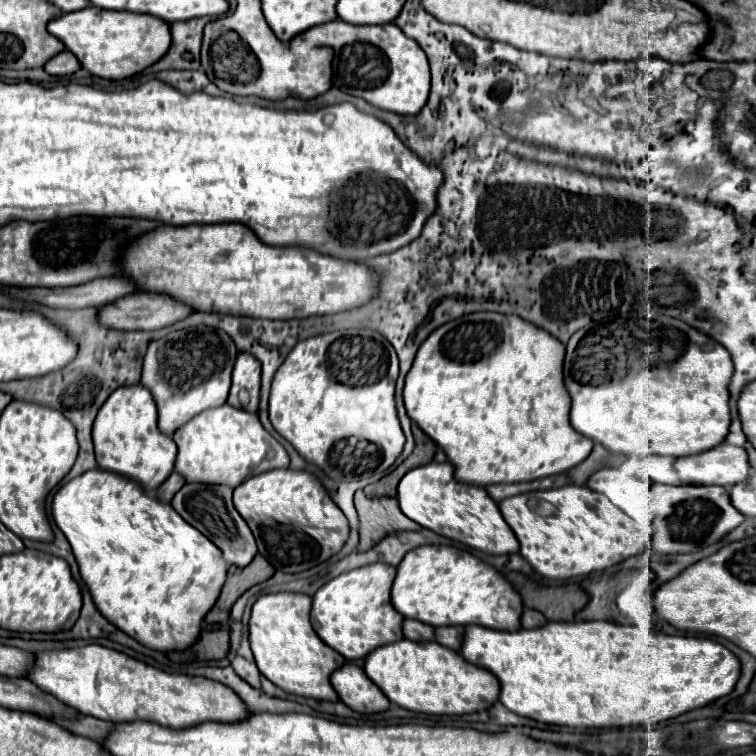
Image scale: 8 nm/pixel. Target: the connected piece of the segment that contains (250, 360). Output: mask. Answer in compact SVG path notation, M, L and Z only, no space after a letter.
M240 353L232 371L228 403L244 411L258 411L260 403L260 361L250 353Z

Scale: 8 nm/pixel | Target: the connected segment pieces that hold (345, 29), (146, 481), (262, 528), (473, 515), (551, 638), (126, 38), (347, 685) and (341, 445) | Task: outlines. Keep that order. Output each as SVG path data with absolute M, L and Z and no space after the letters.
M342 19L316 25L300 35L308 45L326 45L334 49L334 87L348 95L362 97L368 103L398 113L416 115L428 101L430 67L422 47L406 37L394 23L384 25L352 25Z
M142 385L118 387L96 417L96 427L92 429L96 461L102 469L124 475L144 487L144 491L154 491L168 479L174 469L176 443L172 437L158 431L158 415L152 393Z
M272 469L260 473L234 489L234 507L248 523L258 551L274 569L286 573L300 573L324 563L342 549L350 531L344 513L308 471Z
M450 461L446 463L428 463L408 471L400 485L398 485L398 503L402 513L416 521L418 525L444 535L448 539L460 541L468 547L490 555L504 555L504 553L518 553L516 535L504 517L500 515L498 505L490 499L484 487L460 483L454 479L454 467Z
M610 621L546 623L538 629L518 631L466 625L460 655L468 663L484 667L498 677L500 703L506 709L540 723L568 727L654 725L728 695L740 677L738 657L712 639L664 633L636 635L632 627Z
M96 7L64 13L60 19L48 23L48 33L60 39L84 69L102 79L126 79L150 67L168 51L168 43L172 41L168 25L152 19L152 15L128 15L122 11L100 11Z
M344 663L330 675L330 681L340 701L346 703L352 711L378 713L386 711L390 705L386 695L354 663Z
M338 329L332 333L322 333L310 339L300 341L284 359L284 363L278 367L274 381L272 381L272 389L270 389L270 423L272 427L308 461L318 465L330 479L356 479L358 475L372 471L372 473L384 473L388 467L392 467L392 463L396 461L396 457L402 453L404 447L404 433L400 429L398 423L398 415L396 415L396 405L394 405L394 387L396 387L396 379L398 379L398 357L394 347L390 345L390 341L380 335L378 331L372 329Z

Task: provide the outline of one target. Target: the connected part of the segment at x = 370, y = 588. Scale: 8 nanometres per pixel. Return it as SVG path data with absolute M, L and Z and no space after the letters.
M372 563L366 567L358 567L352 571L346 571L334 579L330 579L328 583L324 583L316 595L312 597L312 613L310 613L310 621L312 627L316 631L316 635L334 651L338 651L346 661L356 661L356 659L364 659L370 651L374 651L380 645L392 643L402 639L402 621L404 617L392 607L390 601L390 587L392 581L396 577L396 567L388 567L386 563Z

